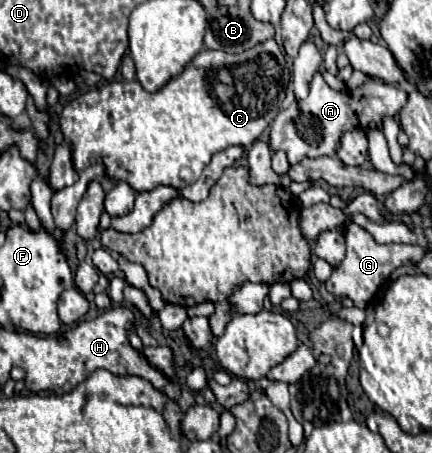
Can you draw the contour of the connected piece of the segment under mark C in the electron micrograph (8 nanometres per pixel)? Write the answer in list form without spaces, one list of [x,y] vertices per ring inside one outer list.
[[[274,39],[254,45],[240,55],[204,49],[178,77],[170,79],[156,93],[144,91],[138,81],[110,81],[92,87],[64,107],[60,127],[72,147],[72,159],[78,171],[94,163],[104,163],[110,177],[116,181],[128,181],[136,191],[148,191],[158,185],[180,189],[188,185],[178,175],[182,167],[190,167],[196,181],[214,153],[232,145],[248,147],[260,137],[268,123],[278,115],[280,103],[286,95],[288,79],[290,71],[286,65],[286,55],[280,51]]]

